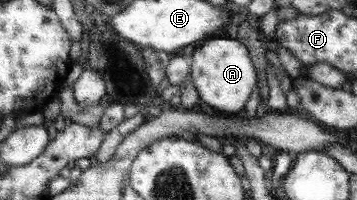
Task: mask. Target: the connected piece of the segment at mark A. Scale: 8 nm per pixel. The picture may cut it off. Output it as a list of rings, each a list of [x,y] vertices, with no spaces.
[[[226,35],[211,37],[201,46],[195,46],[189,57],[192,84],[197,90],[202,108],[211,112],[228,112],[241,116],[253,88],[257,86],[257,71],[249,58],[247,45]]]

